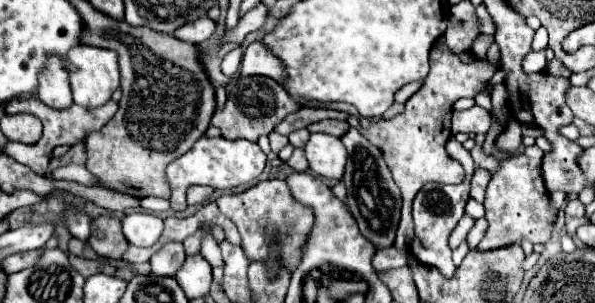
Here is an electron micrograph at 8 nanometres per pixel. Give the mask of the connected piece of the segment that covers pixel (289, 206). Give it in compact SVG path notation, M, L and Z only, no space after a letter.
M268 179L260 181L248 191L222 195L216 199L220 211L238 227L242 237L242 249L250 261L264 261L268 257L268 243L272 235L280 237L280 259L292 271L300 261L300 245L306 241L306 235L312 229L314 213L312 209L300 205L290 197L288 185L282 179Z

